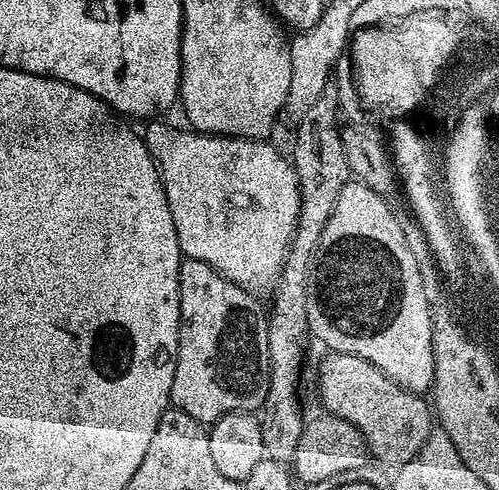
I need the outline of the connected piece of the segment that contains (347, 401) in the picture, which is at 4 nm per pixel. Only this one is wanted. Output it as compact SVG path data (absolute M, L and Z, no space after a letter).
M352 354L326 355L319 370L319 398L328 414L349 420L367 442L370 457L390 468L409 466L416 461L419 449L427 442L433 426L433 410L426 397L404 390L381 368Z

